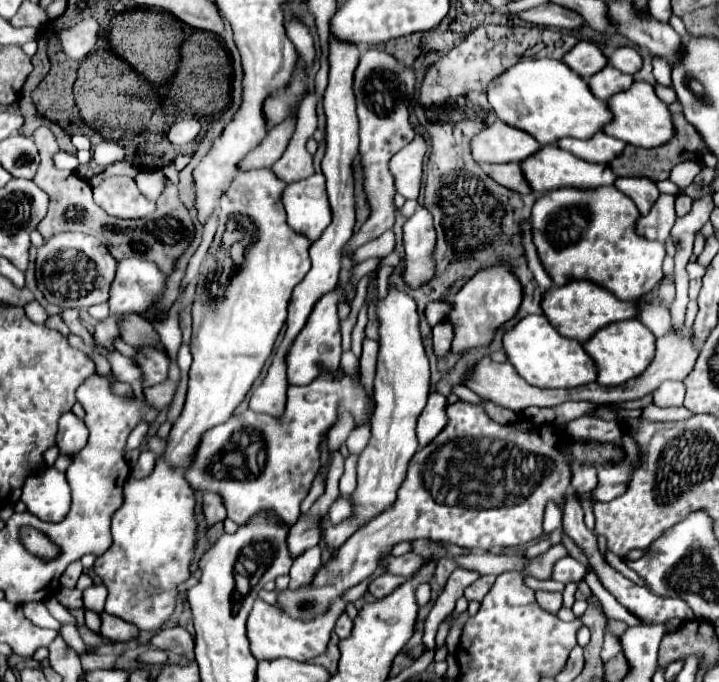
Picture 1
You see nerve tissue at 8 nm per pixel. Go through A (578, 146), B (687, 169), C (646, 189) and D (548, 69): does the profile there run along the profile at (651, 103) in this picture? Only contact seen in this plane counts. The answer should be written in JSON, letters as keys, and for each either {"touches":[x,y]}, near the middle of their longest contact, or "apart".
{"A":{"touches":[614,136]},"B":"apart","C":"apart","D":{"touches":[610,115]}}

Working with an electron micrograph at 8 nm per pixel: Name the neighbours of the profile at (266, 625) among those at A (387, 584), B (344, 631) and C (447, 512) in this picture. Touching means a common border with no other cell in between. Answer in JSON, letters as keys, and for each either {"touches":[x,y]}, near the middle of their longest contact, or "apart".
{"A":{"touches":[375,578]},"B":{"touches":[337,620]},"C":{"touches":[330,604]}}

